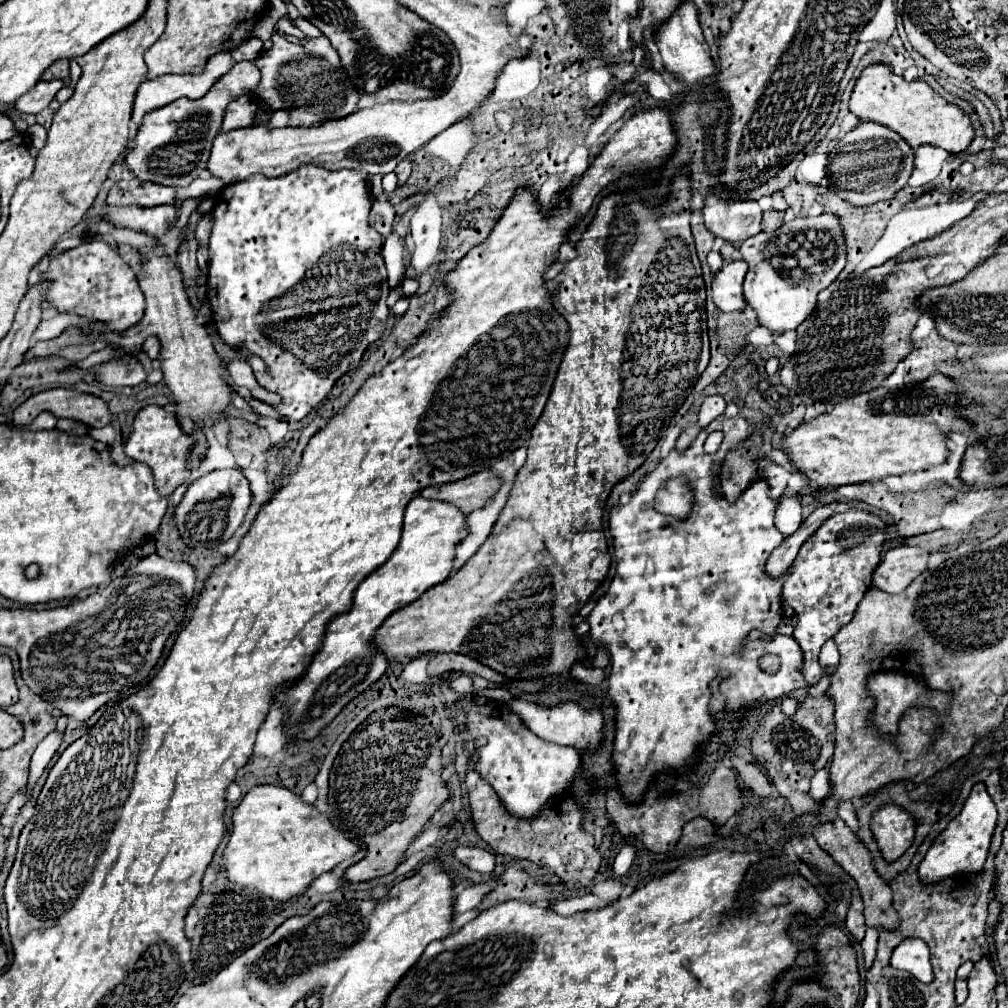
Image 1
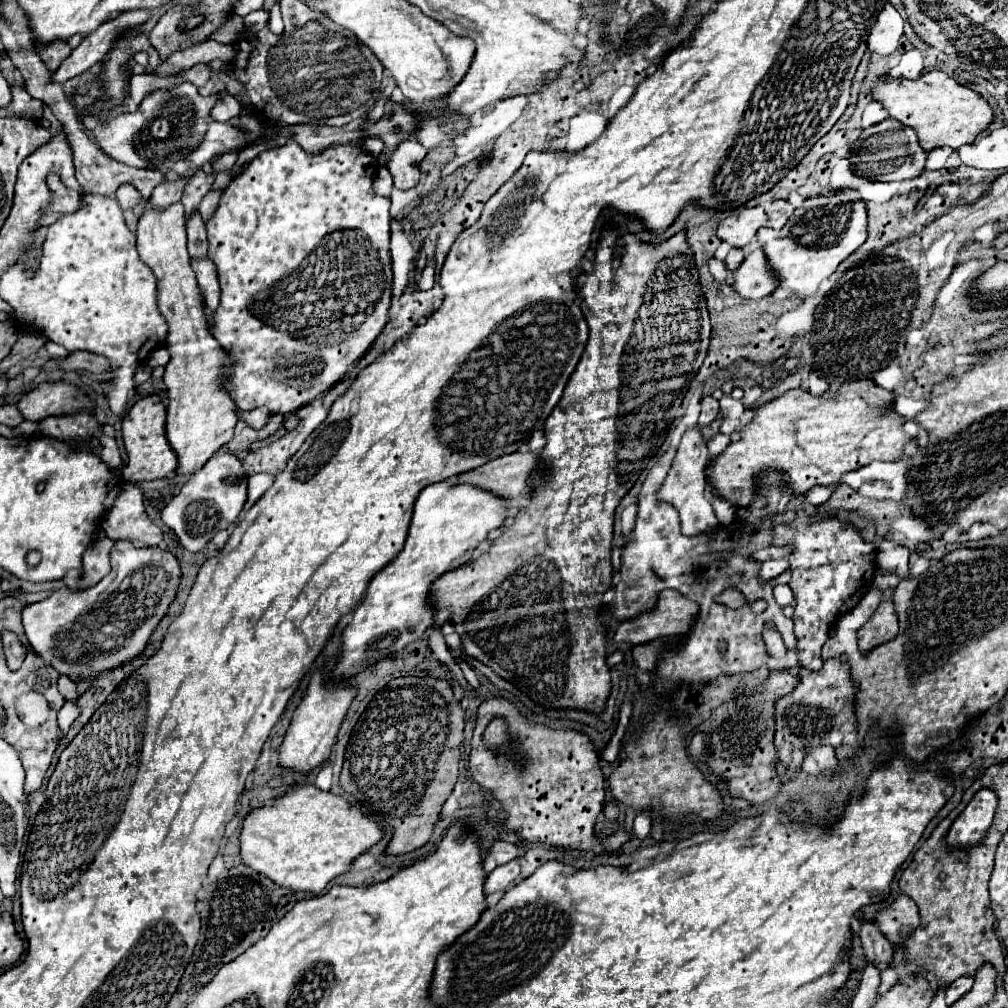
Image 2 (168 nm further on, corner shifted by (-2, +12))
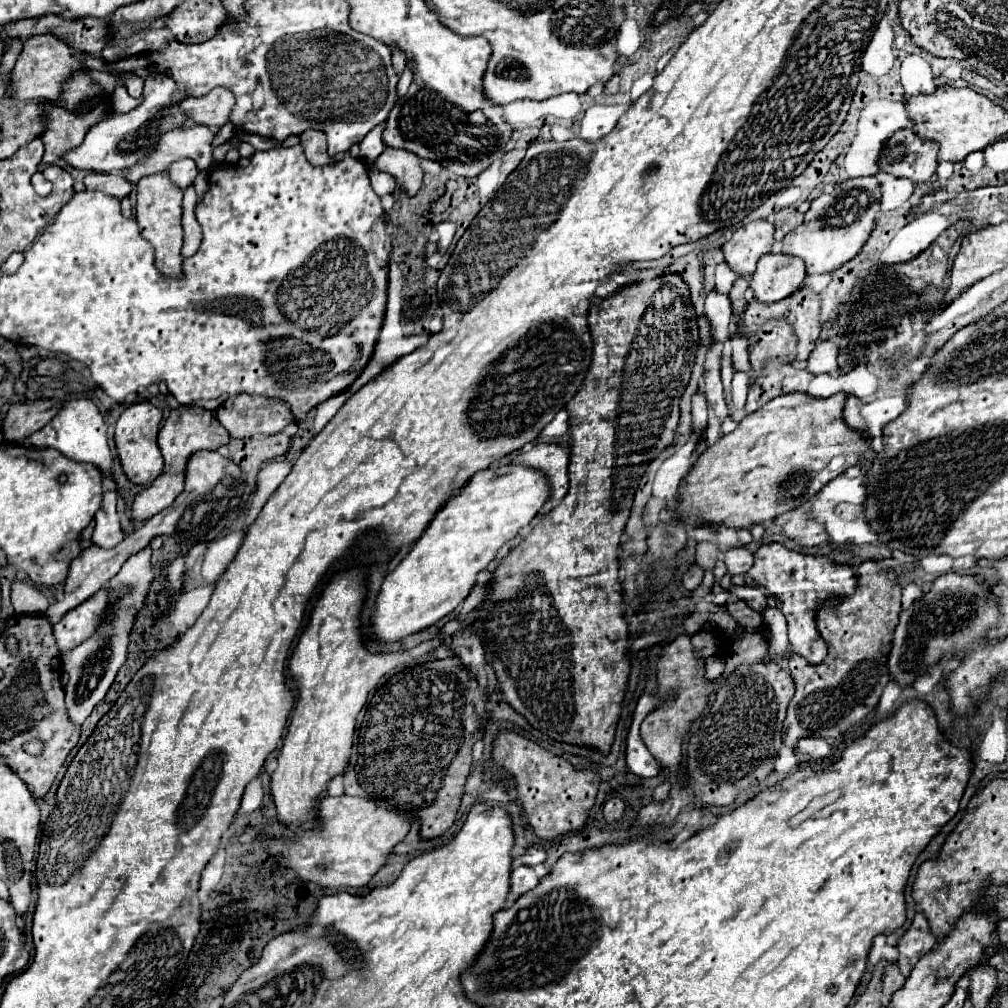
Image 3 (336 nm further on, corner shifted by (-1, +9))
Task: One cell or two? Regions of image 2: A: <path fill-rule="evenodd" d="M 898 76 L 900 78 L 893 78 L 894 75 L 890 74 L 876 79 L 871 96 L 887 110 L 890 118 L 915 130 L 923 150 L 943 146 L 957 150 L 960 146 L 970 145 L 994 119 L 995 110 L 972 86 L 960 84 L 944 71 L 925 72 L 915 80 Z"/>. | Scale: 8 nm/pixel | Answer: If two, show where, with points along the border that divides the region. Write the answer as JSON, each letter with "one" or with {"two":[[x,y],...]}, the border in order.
{"A":"one"}

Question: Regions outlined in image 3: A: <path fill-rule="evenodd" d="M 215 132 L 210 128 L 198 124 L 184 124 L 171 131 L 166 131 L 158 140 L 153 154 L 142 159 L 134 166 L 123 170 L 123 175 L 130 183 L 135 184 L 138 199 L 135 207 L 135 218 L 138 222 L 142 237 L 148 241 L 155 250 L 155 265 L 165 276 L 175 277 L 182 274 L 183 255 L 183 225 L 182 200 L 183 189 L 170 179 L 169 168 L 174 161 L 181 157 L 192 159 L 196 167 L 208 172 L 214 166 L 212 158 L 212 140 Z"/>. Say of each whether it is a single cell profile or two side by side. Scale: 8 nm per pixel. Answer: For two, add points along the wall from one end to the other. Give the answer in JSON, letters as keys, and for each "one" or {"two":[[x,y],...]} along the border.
{"A":{"two":[[168,169],[165,168],[143,176],[137,184]]}}

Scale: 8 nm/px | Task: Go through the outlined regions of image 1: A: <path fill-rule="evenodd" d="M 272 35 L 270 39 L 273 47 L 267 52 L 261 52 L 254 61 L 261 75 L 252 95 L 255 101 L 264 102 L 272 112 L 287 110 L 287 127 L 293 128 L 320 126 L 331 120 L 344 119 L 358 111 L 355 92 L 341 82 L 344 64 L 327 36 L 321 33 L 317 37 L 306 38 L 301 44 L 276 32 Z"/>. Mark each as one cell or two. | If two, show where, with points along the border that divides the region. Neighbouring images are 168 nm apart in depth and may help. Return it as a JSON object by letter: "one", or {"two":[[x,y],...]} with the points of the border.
{"A":"one"}

